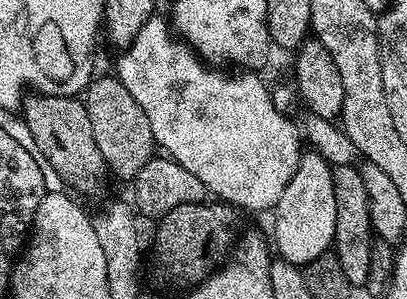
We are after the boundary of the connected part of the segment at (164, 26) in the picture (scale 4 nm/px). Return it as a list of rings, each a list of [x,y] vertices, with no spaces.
[[[153,16],[137,32],[133,44],[120,54],[117,76],[129,88],[133,100],[141,104],[141,112],[149,116],[149,128],[153,128],[156,147],[166,157],[174,158],[181,168],[189,168],[201,184],[218,201],[228,203],[240,211],[270,211],[279,201],[281,192],[289,184],[301,157],[301,134],[287,119],[284,111],[277,109],[271,99],[271,90],[255,72],[235,72],[230,78],[219,70],[199,66],[200,55],[186,42],[180,40],[166,17]]]

